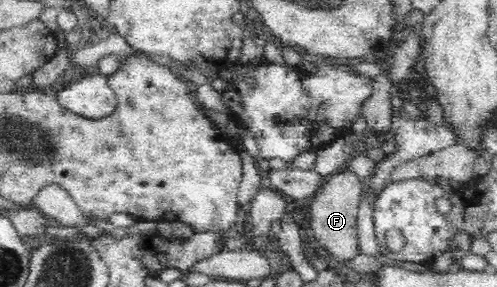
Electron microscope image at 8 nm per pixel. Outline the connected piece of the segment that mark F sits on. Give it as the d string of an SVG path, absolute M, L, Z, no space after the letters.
M343 168L329 176L322 190L318 190L314 195L310 217L314 237L318 246L328 251L333 257L332 260L340 264L354 261L361 254L357 234L357 216L364 192L364 186L356 174Z

